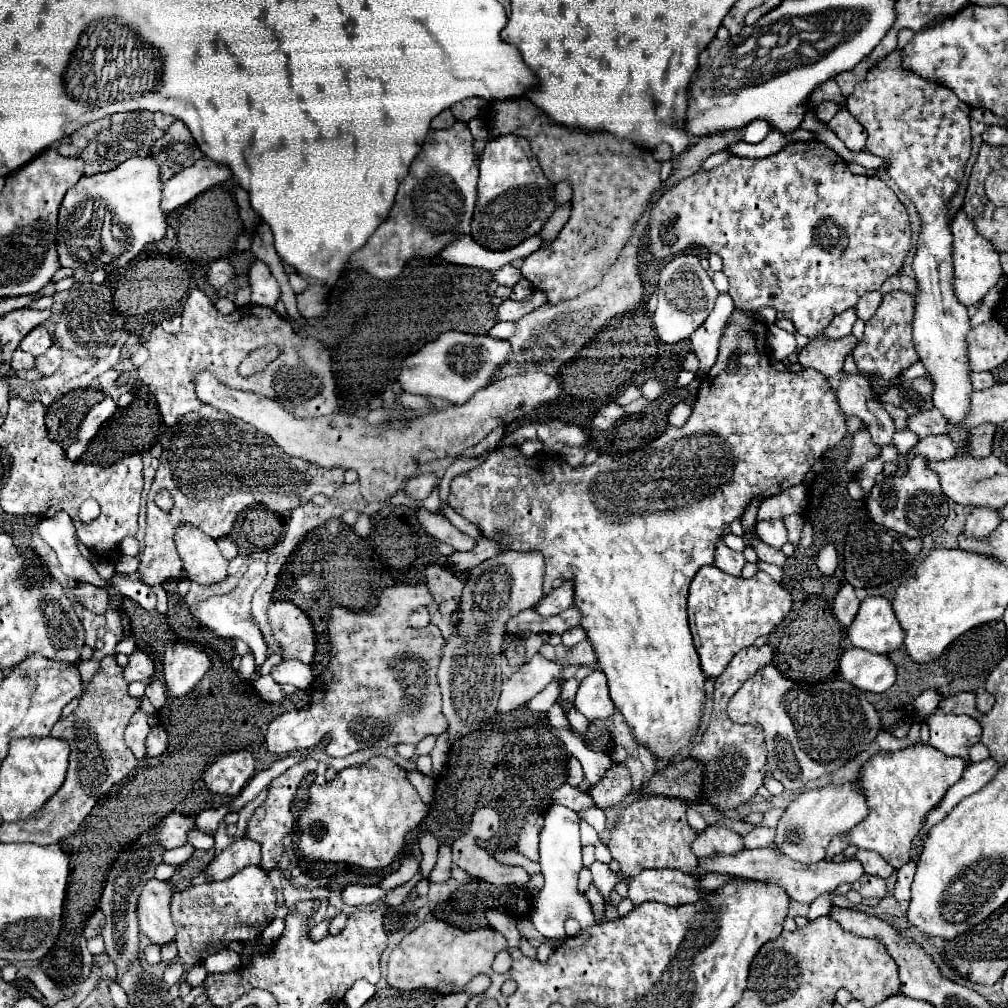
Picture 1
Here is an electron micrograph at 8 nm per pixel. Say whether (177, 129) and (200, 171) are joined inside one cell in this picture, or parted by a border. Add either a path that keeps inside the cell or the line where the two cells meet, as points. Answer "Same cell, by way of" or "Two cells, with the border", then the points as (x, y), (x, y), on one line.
Two cells, with the border (163, 183), (183, 168), (192, 166), (204, 157)

